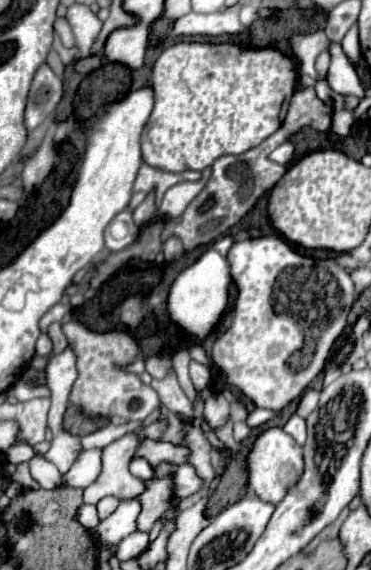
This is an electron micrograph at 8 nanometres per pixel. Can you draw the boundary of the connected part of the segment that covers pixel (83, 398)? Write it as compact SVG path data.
M77 320L65 322L63 332L69 334L69 344L77 354L79 378L73 384L69 402L81 408L83 414L92 418L108 418L113 424L124 424L129 420L145 420L155 408L159 408L157 392L143 384L137 374L127 372L125 366L133 364L141 354L139 342L129 332L93 332Z

